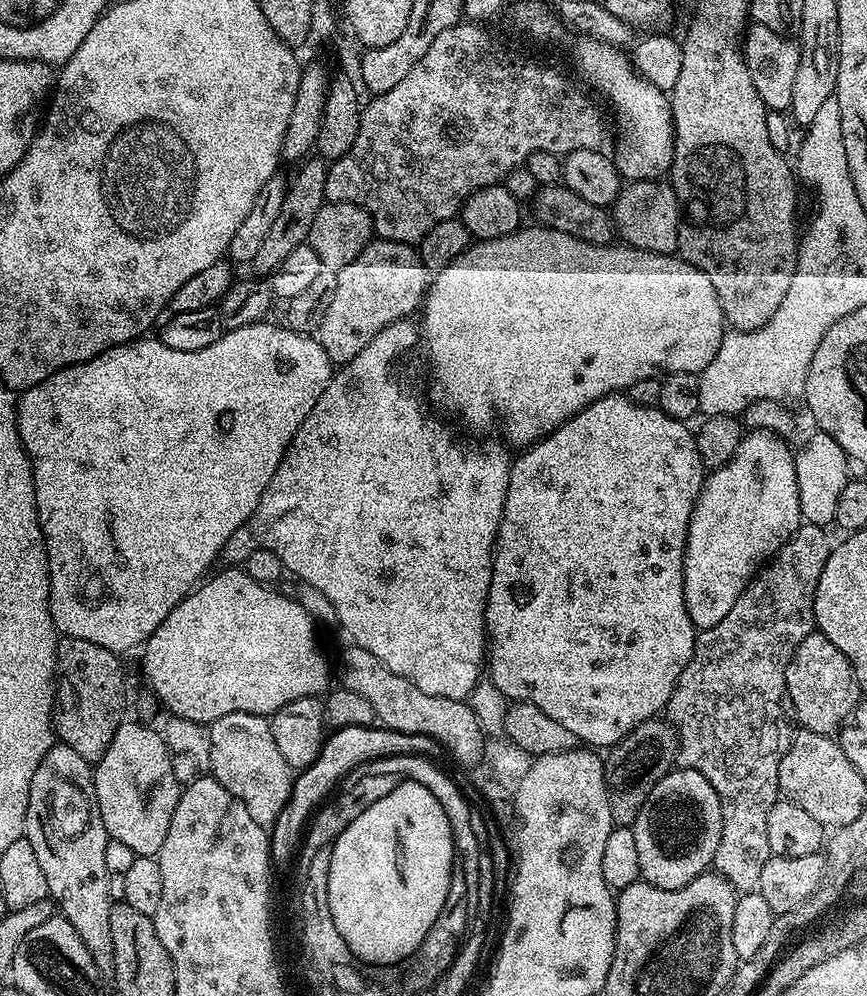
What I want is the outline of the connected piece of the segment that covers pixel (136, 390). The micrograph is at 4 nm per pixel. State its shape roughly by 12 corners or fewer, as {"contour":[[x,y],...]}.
{"contour":[[137,338],[19,393],[60,636],[139,649],[334,375]]}

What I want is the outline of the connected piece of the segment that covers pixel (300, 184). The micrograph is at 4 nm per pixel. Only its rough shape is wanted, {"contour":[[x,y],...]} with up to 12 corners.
{"contour":[[308,158],[251,271],[271,274],[305,243],[326,203],[329,165]]}

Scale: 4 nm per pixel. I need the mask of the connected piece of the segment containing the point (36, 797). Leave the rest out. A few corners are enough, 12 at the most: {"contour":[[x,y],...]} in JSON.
{"contour":[[53,743],[24,836],[49,897],[114,970],[106,846],[93,765]]}

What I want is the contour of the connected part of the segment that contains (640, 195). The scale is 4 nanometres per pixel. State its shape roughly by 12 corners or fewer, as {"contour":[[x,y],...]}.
{"contour":[[631,181],[610,205],[627,247],[677,251],[671,183]]}

